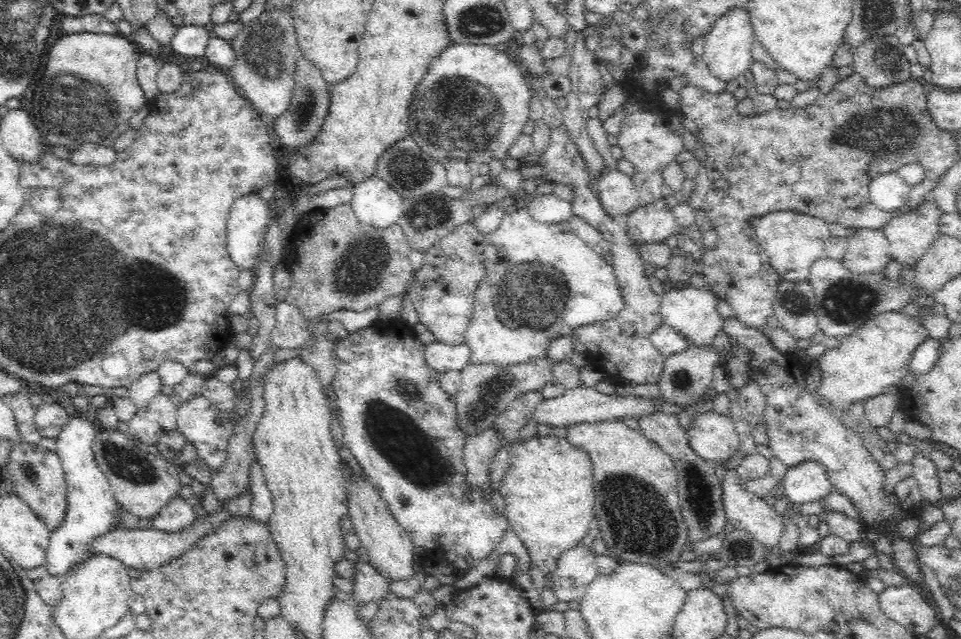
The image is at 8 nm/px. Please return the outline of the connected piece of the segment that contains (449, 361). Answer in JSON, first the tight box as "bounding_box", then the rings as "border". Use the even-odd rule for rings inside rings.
{"bounding_box":[425,341,470,372],"border":[[[434,341],[425,346],[426,362],[438,372],[461,370],[470,363],[470,347],[464,344],[451,345],[444,341]]]}

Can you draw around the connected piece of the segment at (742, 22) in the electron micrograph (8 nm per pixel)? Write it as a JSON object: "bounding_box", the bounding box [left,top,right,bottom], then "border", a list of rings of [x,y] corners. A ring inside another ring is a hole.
{"bounding_box":[704,5,755,81],"border":[[[736,5],[715,20],[705,36],[706,46],[704,48],[706,63],[712,67],[712,72],[726,81],[744,74],[753,61],[752,45],[755,38],[753,35],[753,26],[747,6]]]}

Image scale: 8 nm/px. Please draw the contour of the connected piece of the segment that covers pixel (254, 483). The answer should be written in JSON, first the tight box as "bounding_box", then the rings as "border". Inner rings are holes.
{"bounding_box":[249,458,274,524],"border":[[[255,458],[251,463],[249,473],[252,495],[250,518],[266,524],[274,513],[274,505],[272,495],[260,470],[260,463]]]}

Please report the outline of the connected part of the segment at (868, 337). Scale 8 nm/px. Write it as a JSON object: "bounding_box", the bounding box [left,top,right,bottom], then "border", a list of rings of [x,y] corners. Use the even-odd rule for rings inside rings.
{"bounding_box":[818,311,930,410],"border":[[[890,311],[866,321],[856,332],[842,337],[840,346],[826,349],[818,358],[822,367],[822,397],[830,399],[834,407],[842,410],[858,400],[882,394],[890,385],[903,386],[911,376],[910,360],[914,350],[930,337],[930,331],[919,317]]]}

